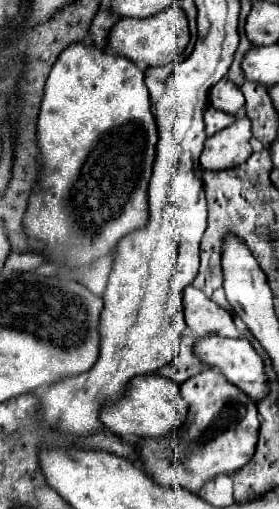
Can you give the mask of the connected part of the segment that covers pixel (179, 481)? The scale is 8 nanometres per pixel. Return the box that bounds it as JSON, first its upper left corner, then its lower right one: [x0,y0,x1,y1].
[139,370,259,492]

